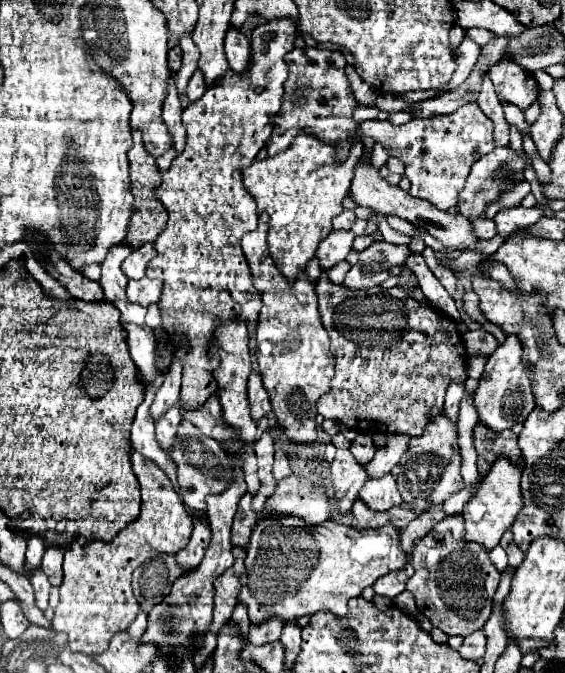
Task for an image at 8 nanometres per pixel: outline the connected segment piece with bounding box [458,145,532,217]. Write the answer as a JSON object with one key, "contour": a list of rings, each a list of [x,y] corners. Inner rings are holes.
{"contour":[[[502,145],[502,147],[496,147],[492,153],[484,155],[482,159],[478,159],[474,165],[472,165],[472,171],[466,179],[466,187],[460,191],[460,201],[458,201],[458,209],[462,211],[462,215],[470,215],[470,217],[484,217],[484,209],[490,205],[490,203],[496,203],[500,197],[502,197],[502,187],[516,187],[518,183],[512,179],[514,175],[522,175],[526,171],[526,167],[532,165],[532,157],[522,151],[514,151],[510,145]]]}

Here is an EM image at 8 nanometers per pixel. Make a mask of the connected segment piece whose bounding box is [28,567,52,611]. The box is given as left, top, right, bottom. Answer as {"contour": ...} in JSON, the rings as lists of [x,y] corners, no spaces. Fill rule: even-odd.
{"contour":[[[42,567],[30,571],[30,573],[28,573],[28,579],[30,579],[30,583],[32,583],[34,591],[36,591],[36,599],[38,599],[36,605],[44,611],[44,609],[48,607],[48,595],[50,595],[50,589],[52,589],[50,579],[48,579],[48,575],[44,573]]]}

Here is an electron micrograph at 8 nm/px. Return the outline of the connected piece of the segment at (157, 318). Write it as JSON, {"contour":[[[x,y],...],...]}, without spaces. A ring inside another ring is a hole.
{"contour":[[[152,303],[152,305],[148,307],[148,313],[146,313],[146,325],[152,327],[152,329],[156,329],[156,327],[162,325],[162,315],[160,315],[160,305],[158,305],[158,303]]]}

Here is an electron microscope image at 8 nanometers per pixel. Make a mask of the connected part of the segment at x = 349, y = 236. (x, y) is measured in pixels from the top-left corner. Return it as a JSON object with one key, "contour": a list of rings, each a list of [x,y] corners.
{"contour":[[[330,231],[326,235],[326,239],[322,239],[316,257],[320,259],[320,267],[334,267],[336,263],[340,263],[342,259],[346,259],[346,255],[352,249],[354,243],[354,233],[352,231]]]}

